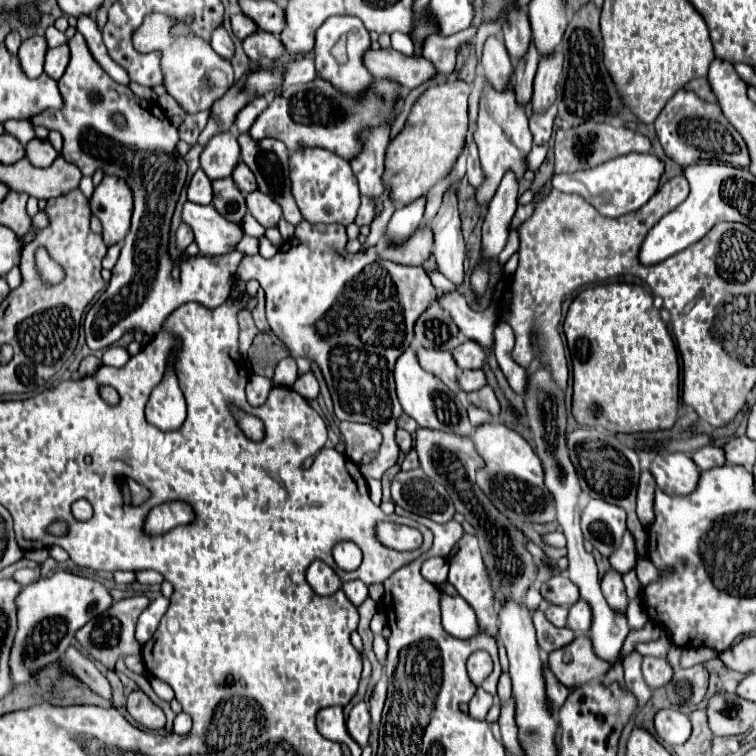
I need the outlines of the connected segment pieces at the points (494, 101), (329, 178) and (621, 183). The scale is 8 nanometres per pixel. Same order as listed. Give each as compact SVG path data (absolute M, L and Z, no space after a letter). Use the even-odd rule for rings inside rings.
M488 87L486 97L480 99L480 113L478 113L478 129L474 133L474 141L480 151L480 165L484 171L484 183L476 187L476 201L480 209L486 209L492 201L492 195L496 193L502 177L512 171L518 181L522 181L524 173L528 171L528 153L532 149L532 133L528 129L528 117L524 109L516 103L512 87L508 87L504 93L494 91Z
M298 147L288 157L292 197L308 223L340 223L350 225L356 219L360 207L360 191L352 167L340 155L318 149L318 147Z
M628 153L622 157L616 157L612 161L606 161L594 169L576 171L570 175L554 175L552 185L554 189L562 193L578 193L584 197L596 211L604 217L616 219L626 213L638 211L642 205L648 203L648 199L656 193L660 175L664 171L664 163L652 155L652 153Z

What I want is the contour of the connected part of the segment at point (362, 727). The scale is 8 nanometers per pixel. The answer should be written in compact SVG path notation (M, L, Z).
M360 701L352 707L346 725L348 725L348 733L352 735L352 739L358 741L360 747L364 747L370 737L370 713L368 713L366 701Z

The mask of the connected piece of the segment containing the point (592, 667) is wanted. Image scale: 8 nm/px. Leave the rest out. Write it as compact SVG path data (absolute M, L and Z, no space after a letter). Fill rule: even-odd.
M576 635L572 643L552 651L548 655L548 665L558 681L568 689L602 679L606 671L610 671L610 663L604 663L604 659L594 653L592 641L586 635Z

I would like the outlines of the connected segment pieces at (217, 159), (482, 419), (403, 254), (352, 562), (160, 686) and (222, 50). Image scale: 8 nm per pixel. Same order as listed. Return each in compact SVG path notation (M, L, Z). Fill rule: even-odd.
M228 131L212 137L212 141L204 147L200 155L200 163L204 173L216 181L226 179L234 173L236 165L240 163L240 145L238 145L238 133Z
M470 405L468 407L468 417L470 417L470 423L472 425L480 425L480 423L486 423L486 421L492 421L492 415L476 405Z
M416 231L404 245L388 245L382 257L400 265L422 265L432 253L432 231Z
M342 541L342 543L336 543L334 549L332 549L332 555L334 555L334 561L337 567L344 569L344 571L352 571L357 569L357 562L362 559L362 552L359 547L352 543L352 541Z
M150 679L150 685L152 685L152 689L156 691L156 695L160 699L164 699L164 701L172 701L174 699L174 691L172 691L172 687L168 683L164 683L160 679Z
M218 27L218 29L212 33L210 45L212 45L212 49L214 49L220 57L224 57L224 59L228 59L228 61L234 57L234 43L232 43L232 39L230 39L230 35L228 35L228 31L226 31L224 27Z

